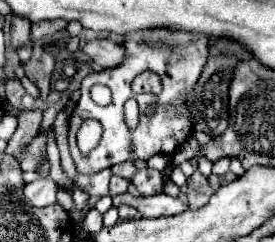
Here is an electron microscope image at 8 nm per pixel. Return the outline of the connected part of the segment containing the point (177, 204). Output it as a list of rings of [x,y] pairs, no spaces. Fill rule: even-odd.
[[[124,193],[124,195],[118,195],[114,199],[114,205],[118,207],[120,203],[126,203],[126,205],[132,205],[136,207],[142,217],[162,217],[162,215],[178,215],[182,213],[184,209],[188,209],[188,203],[184,203],[182,199],[174,199],[174,197],[168,197],[164,193],[160,195],[154,195],[154,197],[132,197],[130,193]]]

